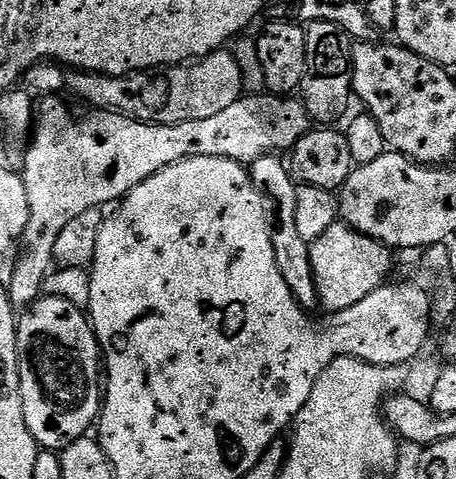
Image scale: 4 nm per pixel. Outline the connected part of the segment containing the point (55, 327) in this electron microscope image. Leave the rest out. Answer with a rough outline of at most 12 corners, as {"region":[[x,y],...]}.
{"region":[[85,309],[19,313],[22,414],[44,450],[89,435],[102,353]]}

